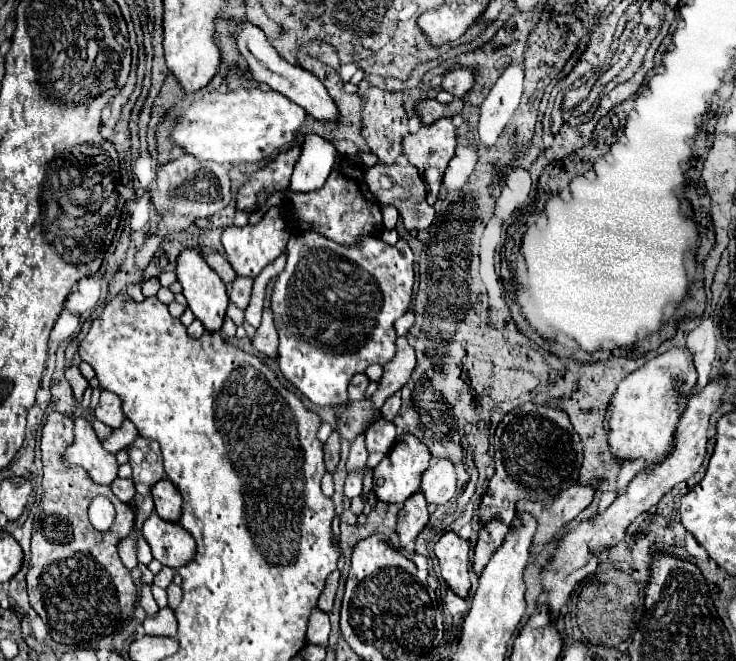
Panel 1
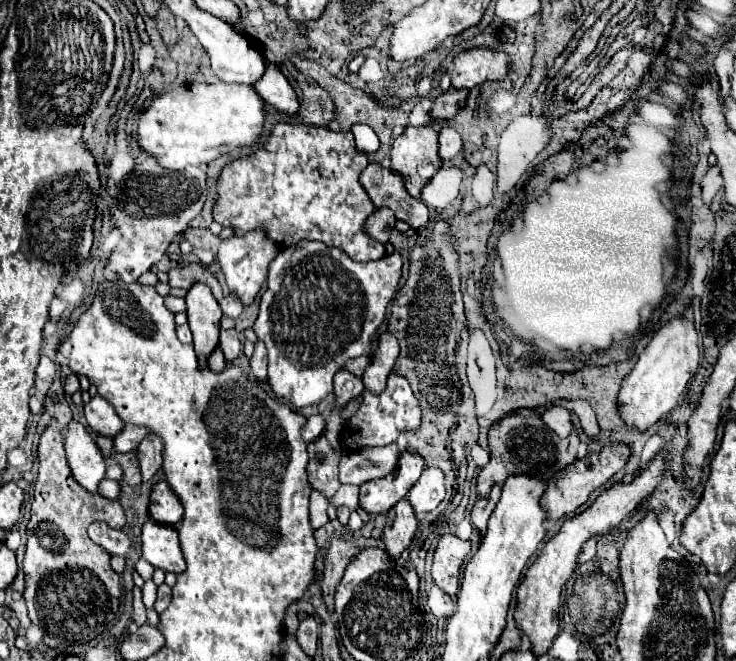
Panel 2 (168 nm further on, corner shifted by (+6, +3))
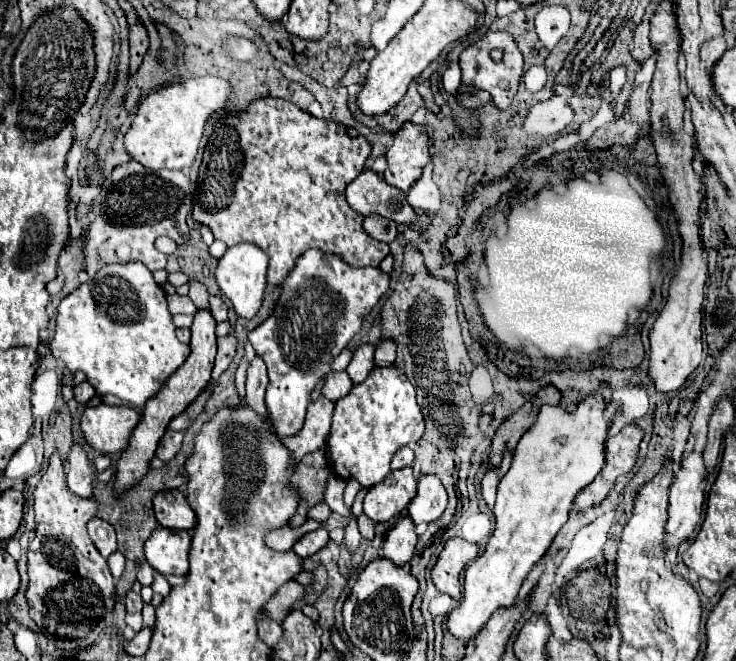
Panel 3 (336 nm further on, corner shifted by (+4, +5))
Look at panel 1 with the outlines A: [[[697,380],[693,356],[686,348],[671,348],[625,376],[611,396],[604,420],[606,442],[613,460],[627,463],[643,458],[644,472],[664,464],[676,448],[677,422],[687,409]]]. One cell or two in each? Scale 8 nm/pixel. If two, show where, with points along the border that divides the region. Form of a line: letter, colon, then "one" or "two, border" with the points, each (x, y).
A: one

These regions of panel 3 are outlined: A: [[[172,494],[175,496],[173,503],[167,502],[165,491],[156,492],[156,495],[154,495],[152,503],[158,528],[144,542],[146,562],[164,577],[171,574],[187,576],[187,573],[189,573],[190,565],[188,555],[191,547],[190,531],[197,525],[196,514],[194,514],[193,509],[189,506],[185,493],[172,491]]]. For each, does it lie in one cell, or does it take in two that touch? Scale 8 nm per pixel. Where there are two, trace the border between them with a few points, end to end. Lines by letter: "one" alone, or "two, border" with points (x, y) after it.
A: two, border (158, 525), (174, 528), (189, 531)

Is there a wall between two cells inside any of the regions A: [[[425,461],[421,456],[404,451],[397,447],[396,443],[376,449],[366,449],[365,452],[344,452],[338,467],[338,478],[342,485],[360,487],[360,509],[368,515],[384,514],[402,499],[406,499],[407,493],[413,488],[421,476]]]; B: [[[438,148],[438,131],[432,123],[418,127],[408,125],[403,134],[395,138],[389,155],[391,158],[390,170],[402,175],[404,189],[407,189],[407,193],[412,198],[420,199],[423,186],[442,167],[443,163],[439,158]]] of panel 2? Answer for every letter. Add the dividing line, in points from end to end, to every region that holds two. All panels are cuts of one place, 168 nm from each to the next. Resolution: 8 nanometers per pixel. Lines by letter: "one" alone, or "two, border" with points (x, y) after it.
A: two, border (402, 453), (398, 459), (397, 466), (389, 475), (369, 480), (359, 486)
B: one

